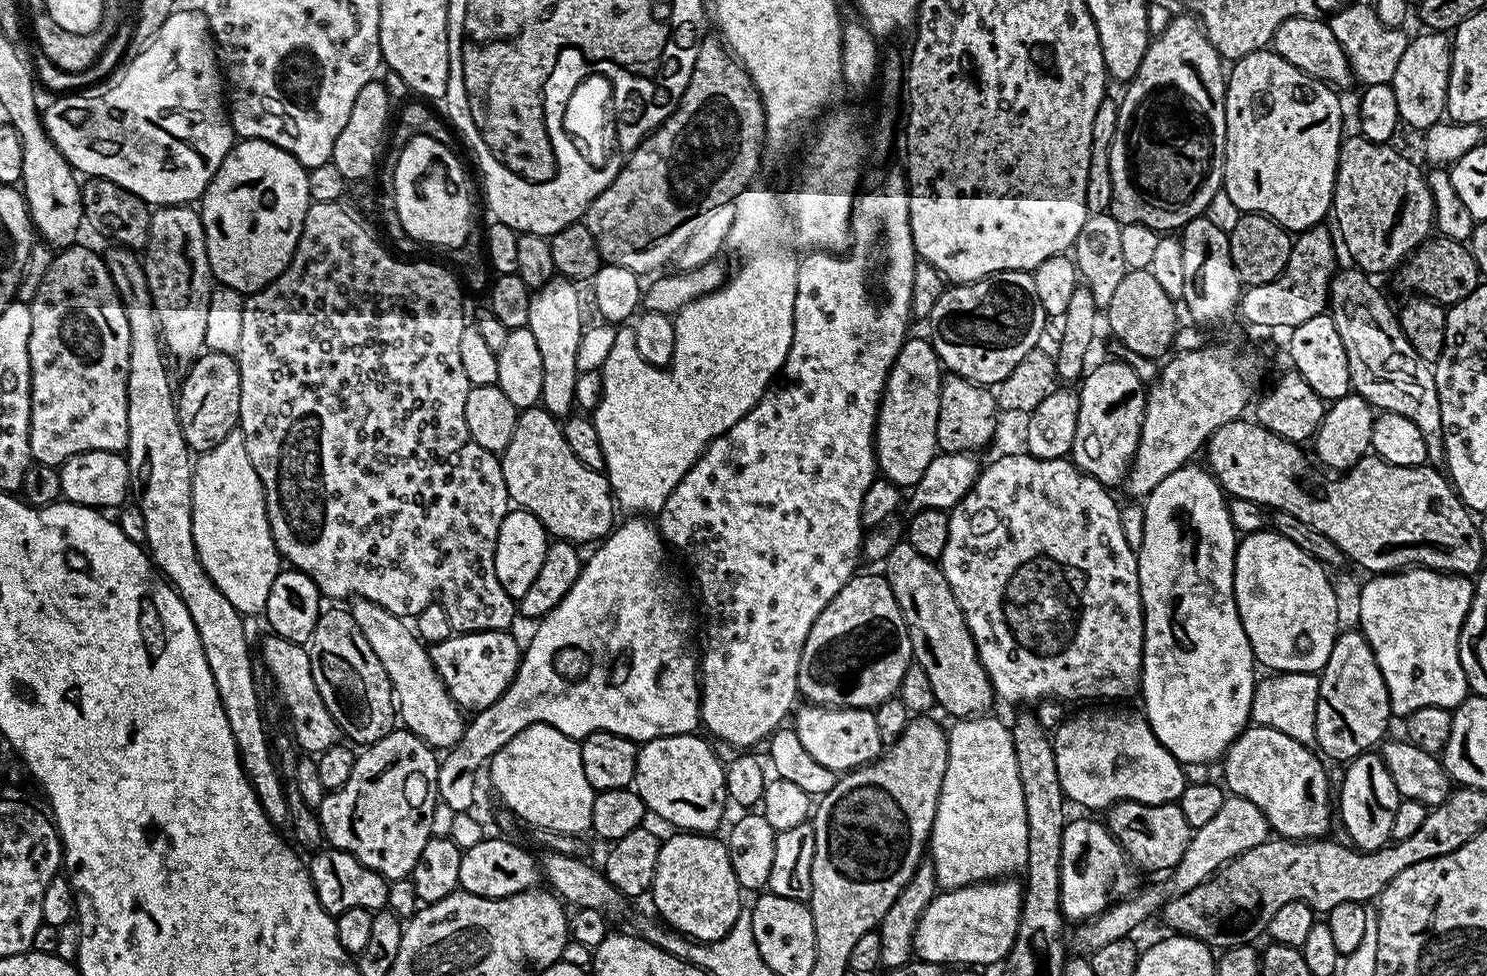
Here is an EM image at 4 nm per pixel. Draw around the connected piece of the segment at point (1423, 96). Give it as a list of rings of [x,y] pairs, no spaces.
[[[1424,30],[1421,33],[1421,36],[1413,35],[1409,39],[1390,85],[1397,98],[1399,119],[1412,128],[1427,130],[1441,123],[1446,116],[1452,41],[1445,33],[1435,30]]]

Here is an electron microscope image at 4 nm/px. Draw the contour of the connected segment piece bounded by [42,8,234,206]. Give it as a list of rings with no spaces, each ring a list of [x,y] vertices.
[[[180,10],[172,11],[145,50],[127,61],[128,73],[101,96],[60,94],[42,112],[50,142],[58,146],[77,173],[114,182],[130,190],[130,194],[138,194],[149,206],[191,205],[199,201],[234,143],[218,49],[208,20],[203,11]]]

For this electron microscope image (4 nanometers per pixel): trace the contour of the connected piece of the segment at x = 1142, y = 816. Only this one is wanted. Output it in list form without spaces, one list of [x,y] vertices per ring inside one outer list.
[[[1120,800],[1106,814],[1106,823],[1111,834],[1125,852],[1129,861],[1148,872],[1164,872],[1176,867],[1186,853],[1192,838],[1193,828],[1182,815],[1179,803],[1148,805],[1133,800]]]

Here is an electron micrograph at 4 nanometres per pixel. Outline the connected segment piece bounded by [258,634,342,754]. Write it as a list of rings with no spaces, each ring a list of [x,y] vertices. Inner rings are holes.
[[[268,634],[260,644],[260,652],[258,648],[258,656],[259,659],[260,656],[264,659],[265,670],[276,683],[276,692],[284,703],[284,712],[292,727],[290,735],[295,747],[304,754],[319,754],[338,743],[342,733],[330,710],[326,710],[326,702],[322,702],[322,694],[318,694],[318,686],[314,686],[314,670],[310,670],[307,647],[275,634]]]

